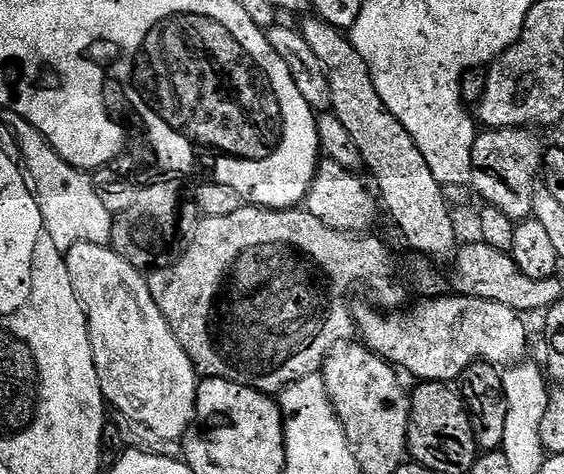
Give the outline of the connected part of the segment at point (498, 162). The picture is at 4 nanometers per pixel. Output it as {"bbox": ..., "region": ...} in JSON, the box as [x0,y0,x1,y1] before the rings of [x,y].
{"bbox":[471,128,542,224],"region":[[[488,128],[477,133],[472,149],[471,189],[476,189],[478,197],[485,198],[487,205],[505,213],[515,224],[533,217],[532,195],[542,166],[542,145],[532,134],[535,133],[528,128]]]}

